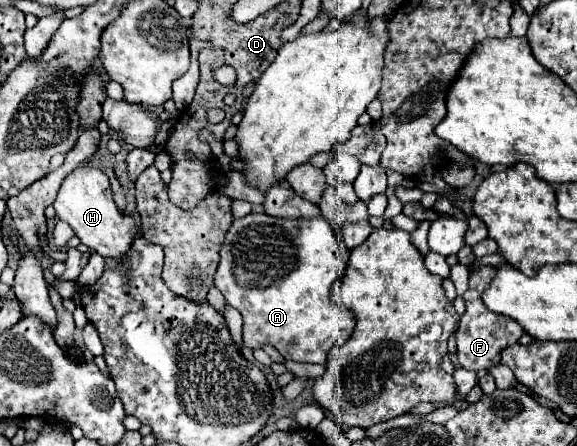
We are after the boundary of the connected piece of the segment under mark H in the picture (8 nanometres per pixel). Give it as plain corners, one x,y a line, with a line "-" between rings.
91,166
75,168
63,180
63,186
61,186
53,206
55,206
57,216
75,230
81,244
85,244
89,250
97,252
103,258
117,260
117,264
121,264
121,266
127,264
131,244
137,238
137,224
135,224
133,216
121,212
115,206
111,188
109,188
109,180
101,170
91,168

